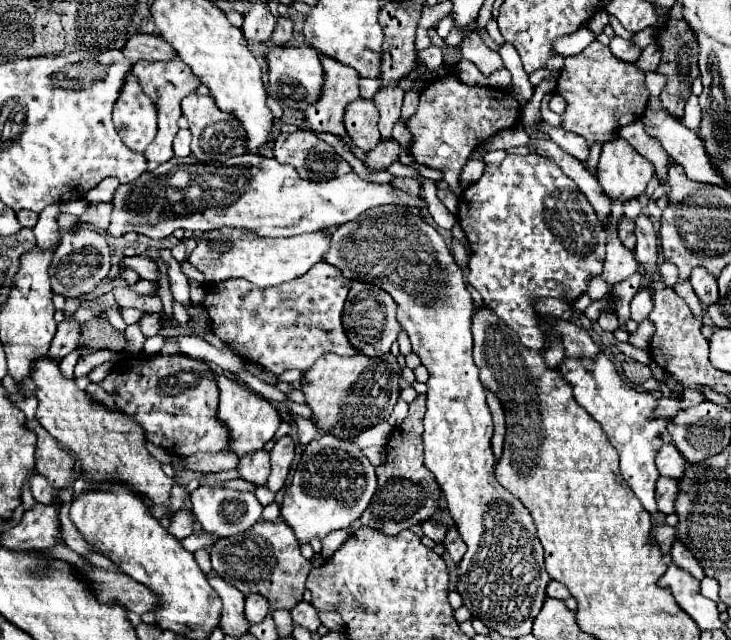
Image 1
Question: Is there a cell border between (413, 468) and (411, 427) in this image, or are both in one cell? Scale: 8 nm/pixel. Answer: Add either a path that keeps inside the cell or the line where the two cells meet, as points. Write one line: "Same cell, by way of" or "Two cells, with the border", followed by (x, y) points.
Same cell, by way of (411, 448)

